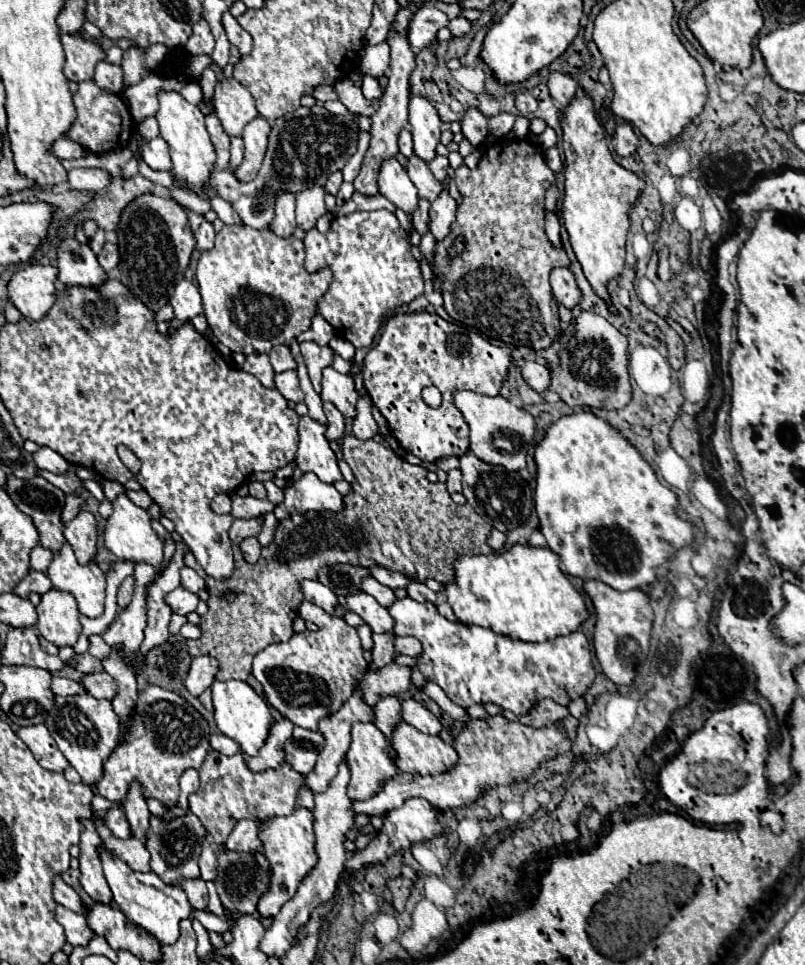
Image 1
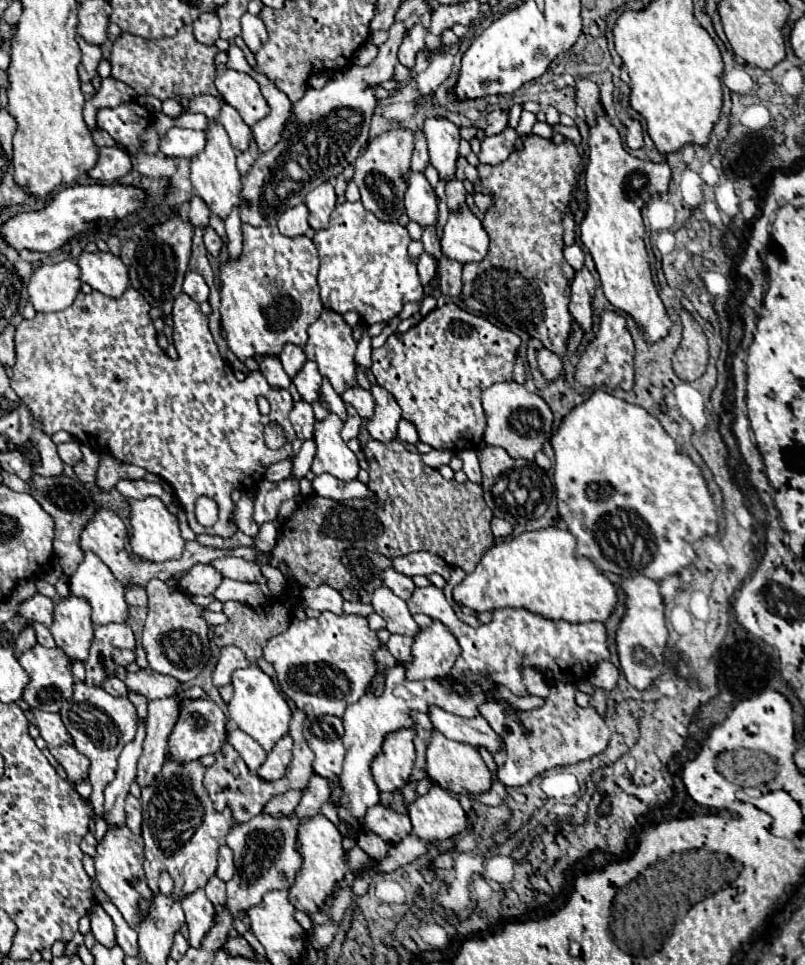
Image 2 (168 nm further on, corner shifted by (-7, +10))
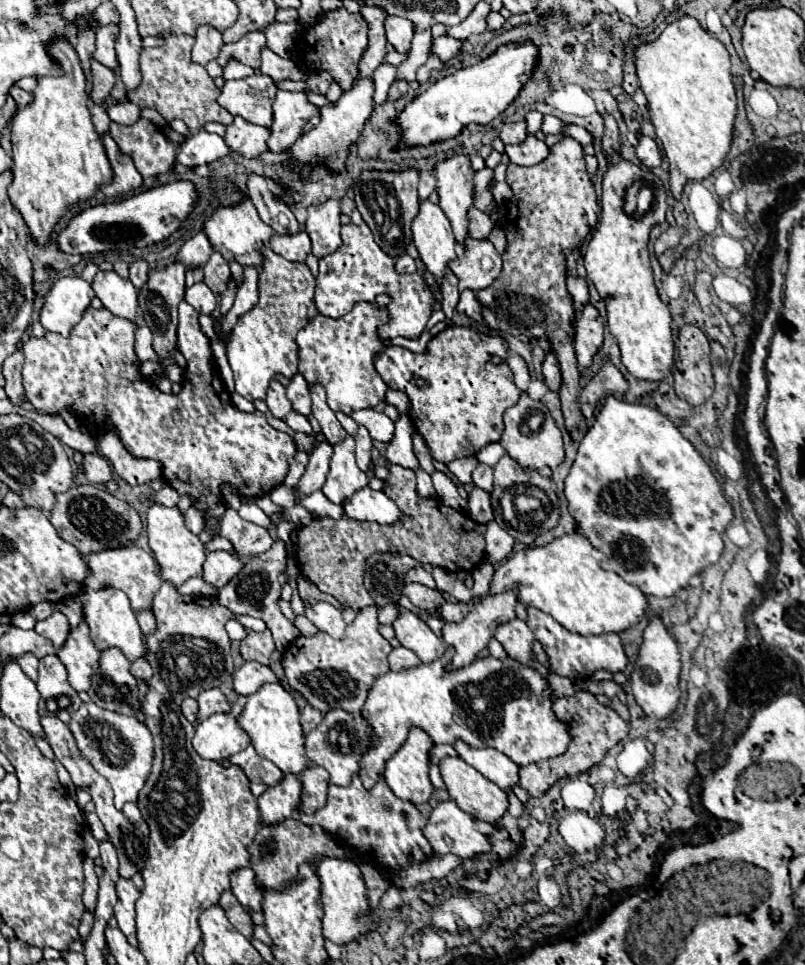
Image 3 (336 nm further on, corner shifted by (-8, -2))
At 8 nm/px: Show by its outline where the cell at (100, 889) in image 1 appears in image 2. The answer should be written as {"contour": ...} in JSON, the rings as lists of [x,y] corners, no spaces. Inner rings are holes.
{"contour":[[[115,827],[109,829],[105,839],[97,845],[97,857],[95,857],[95,869],[97,869],[97,883],[109,897],[109,901],[121,911],[123,919],[127,921],[129,927],[137,927],[141,917],[139,917],[139,899],[141,895],[137,889],[131,885],[137,879],[143,879],[143,839],[139,845],[137,835],[131,833],[129,827]]]}

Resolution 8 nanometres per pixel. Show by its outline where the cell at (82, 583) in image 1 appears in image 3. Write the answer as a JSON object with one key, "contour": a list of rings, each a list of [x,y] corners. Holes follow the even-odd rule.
{"contour":[[[82,587],[78,593],[78,599],[82,601],[84,619],[90,625],[90,637],[100,651],[106,647],[120,647],[122,653],[128,657],[128,661],[134,661],[134,659],[144,655],[142,631],[138,627],[138,621],[134,617],[134,611],[130,607],[128,597],[120,589],[114,589],[114,587],[102,587],[102,589]]]}

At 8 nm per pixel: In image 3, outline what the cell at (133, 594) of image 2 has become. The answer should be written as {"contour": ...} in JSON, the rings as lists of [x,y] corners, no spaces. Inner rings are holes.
{"contour":[[[138,611],[138,613],[136,613],[136,619],[138,619],[138,623],[140,623],[140,629],[142,629],[146,635],[156,629],[156,621],[154,621],[154,615],[152,615],[150,611]]]}

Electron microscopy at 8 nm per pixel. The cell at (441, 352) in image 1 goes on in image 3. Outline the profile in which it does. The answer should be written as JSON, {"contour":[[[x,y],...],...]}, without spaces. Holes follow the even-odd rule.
{"contour":[[[448,325],[430,339],[424,353],[386,347],[376,359],[376,371],[388,383],[388,389],[398,389],[410,399],[414,429],[422,435],[436,461],[450,463],[460,457],[474,457],[482,447],[500,439],[504,429],[502,415],[518,403],[520,391],[514,385],[508,363],[490,367],[490,355],[508,357],[506,341],[500,335],[480,333],[474,327]],[[414,377],[424,379],[426,387],[420,387]]]}

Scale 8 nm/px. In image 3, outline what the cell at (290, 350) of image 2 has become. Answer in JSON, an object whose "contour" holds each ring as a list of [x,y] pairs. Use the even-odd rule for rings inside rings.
{"contour":[[[300,373],[292,375],[286,389],[288,389],[288,399],[292,401],[292,409],[302,415],[310,415],[310,389],[306,379]]]}

